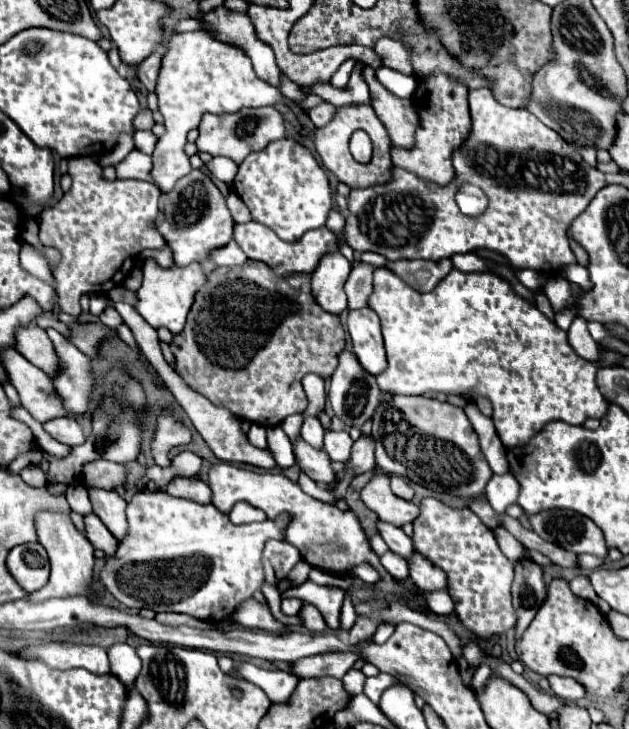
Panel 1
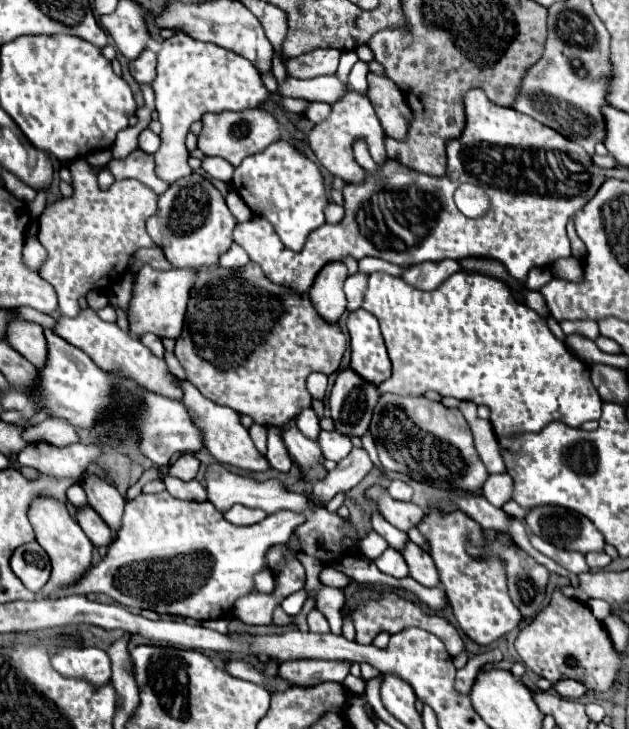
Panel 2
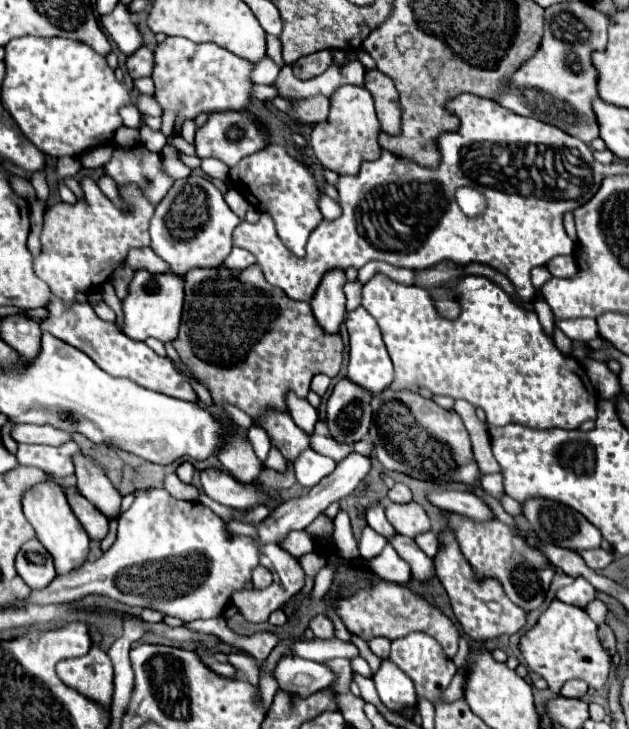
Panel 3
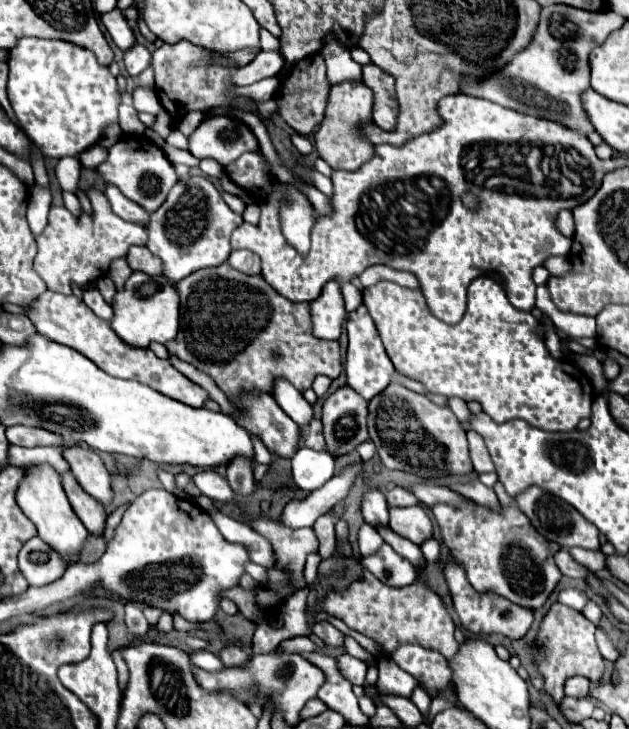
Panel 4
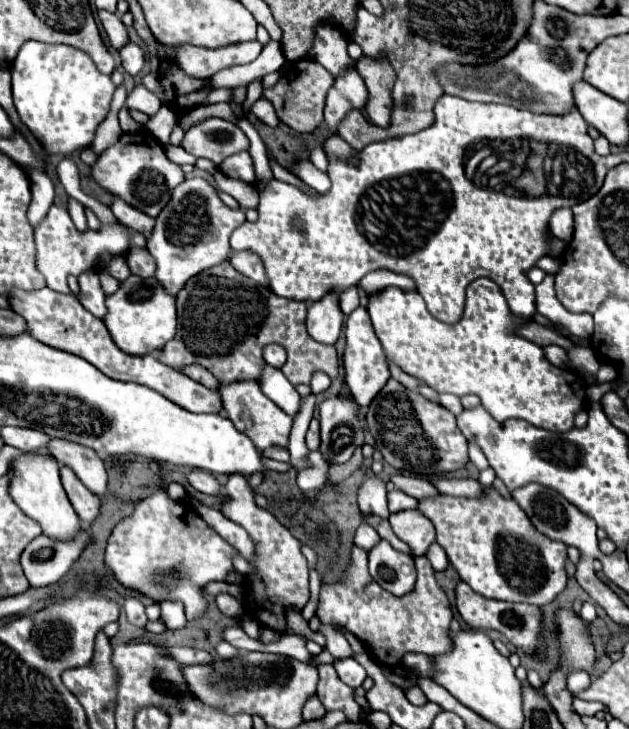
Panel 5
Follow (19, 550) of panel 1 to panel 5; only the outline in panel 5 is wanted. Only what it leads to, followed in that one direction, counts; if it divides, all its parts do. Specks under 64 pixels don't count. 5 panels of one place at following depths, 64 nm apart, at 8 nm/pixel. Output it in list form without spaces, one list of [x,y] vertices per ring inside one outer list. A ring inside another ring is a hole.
[[[86,532],[78,534],[78,538],[68,544],[50,540],[46,536],[34,538],[20,556],[20,564],[30,586],[48,586],[58,582],[70,570],[88,542],[90,538]],[[74,544],[78,544],[78,550]]]

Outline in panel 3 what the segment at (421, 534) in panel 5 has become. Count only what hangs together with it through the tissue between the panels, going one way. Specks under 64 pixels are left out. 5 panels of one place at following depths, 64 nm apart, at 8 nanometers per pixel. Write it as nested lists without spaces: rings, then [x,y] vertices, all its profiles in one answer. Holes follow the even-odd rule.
[[[386,502],[384,510],[386,510],[388,522],[396,528],[398,534],[416,536],[418,532],[430,530],[430,520],[428,520],[426,512],[422,510],[422,506],[416,502],[408,502],[408,504]]]

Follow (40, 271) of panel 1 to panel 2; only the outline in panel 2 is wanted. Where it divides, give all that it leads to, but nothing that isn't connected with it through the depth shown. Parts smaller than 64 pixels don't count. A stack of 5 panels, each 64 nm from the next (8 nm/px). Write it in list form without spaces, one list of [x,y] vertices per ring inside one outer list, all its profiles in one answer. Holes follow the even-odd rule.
[[[28,238],[24,244],[24,250],[22,250],[22,258],[30,270],[40,272],[42,262],[46,260],[46,250],[40,246],[40,242],[36,238]]]

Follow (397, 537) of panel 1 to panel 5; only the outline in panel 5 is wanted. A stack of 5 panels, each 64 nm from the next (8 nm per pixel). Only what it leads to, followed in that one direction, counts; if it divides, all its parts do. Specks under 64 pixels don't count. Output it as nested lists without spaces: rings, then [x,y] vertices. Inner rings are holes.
[[[366,478],[358,490],[358,504],[364,516],[374,514],[380,518],[388,518],[390,512],[386,506],[386,484],[378,478]]]

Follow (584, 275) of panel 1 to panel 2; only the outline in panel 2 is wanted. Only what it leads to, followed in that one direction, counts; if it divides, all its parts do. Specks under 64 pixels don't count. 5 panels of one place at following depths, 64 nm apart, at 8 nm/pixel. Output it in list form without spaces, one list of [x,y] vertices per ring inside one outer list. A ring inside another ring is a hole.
[[[562,258],[552,264],[552,274],[566,278],[566,280],[572,280],[572,282],[580,282],[584,268],[582,268],[580,260],[576,260],[576,258]]]

